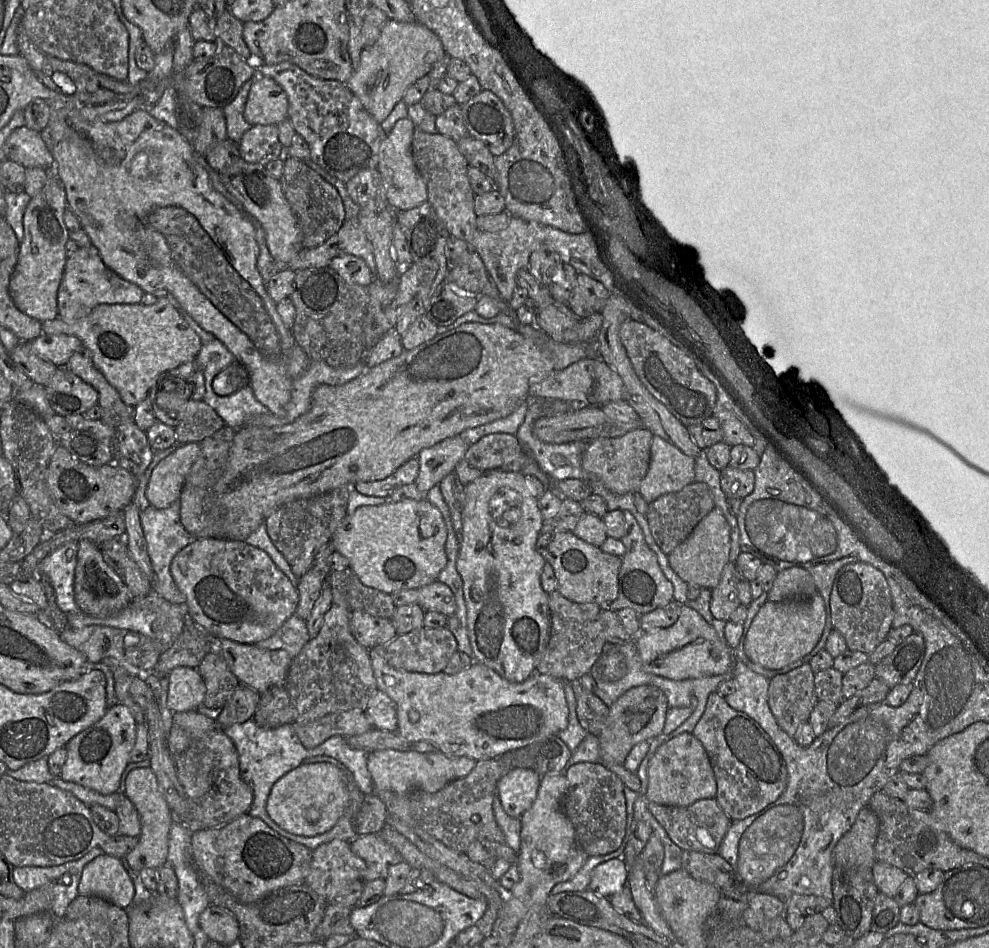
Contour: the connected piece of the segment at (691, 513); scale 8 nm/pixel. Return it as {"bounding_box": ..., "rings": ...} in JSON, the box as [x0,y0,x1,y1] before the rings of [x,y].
{"bounding_box":[645,482,714,555],"rings":[[[693,482],[678,492],[662,495],[648,504],[645,517],[657,546],[664,554],[669,555],[687,539],[697,524],[714,508],[714,501],[708,486]]]}

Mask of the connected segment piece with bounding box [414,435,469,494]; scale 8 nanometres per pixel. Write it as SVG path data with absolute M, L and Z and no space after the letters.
M456 435L422 449L417 455L419 470L414 481L418 490L423 494L427 493L439 484L443 477L453 472L468 447L463 439Z

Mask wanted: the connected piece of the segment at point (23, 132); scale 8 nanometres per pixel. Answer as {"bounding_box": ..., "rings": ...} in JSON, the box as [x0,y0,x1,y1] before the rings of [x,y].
{"bounding_box":[4,126,54,171],"rings":[[[25,126],[15,129],[4,144],[4,154],[25,168],[36,167],[53,171],[54,159],[40,132]]]}

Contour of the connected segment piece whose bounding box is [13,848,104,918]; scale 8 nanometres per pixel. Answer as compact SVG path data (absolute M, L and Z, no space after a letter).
M93 848L78 860L69 861L61 865L50 867L23 866L14 867L13 879L17 886L25 892L39 887L45 887L51 899L51 913L56 918L64 918L68 905L79 895L78 885L82 877L84 867L98 856L103 855L101 848Z

